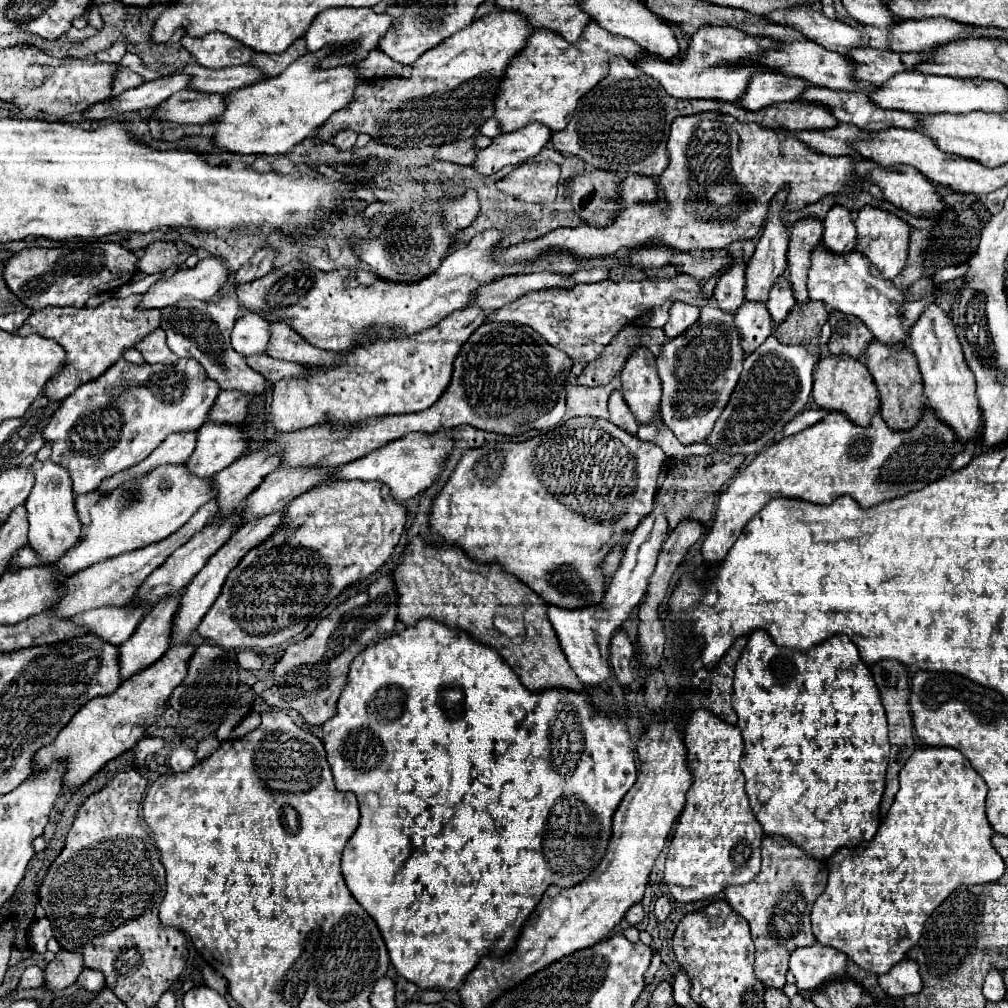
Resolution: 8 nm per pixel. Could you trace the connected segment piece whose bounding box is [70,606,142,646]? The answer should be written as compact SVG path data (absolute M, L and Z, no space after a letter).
M126 606L98 608L98 610L90 610L90 612L70 618L70 622L88 628L90 634L94 634L100 640L114 644L114 646L118 646L118 644L122 644L122 640L130 638L130 634L136 630L140 620L142 620L142 616L138 616L138 612L134 612L134 610L128 610Z

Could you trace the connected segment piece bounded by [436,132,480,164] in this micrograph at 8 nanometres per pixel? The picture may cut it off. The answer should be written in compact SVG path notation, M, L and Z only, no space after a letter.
M476 132L474 136L466 138L466 140L456 140L456 142L450 142L450 144L442 144L440 150L436 152L436 158L440 160L450 160L450 162L456 162L456 164L472 164L478 150L474 148L474 142L480 134Z

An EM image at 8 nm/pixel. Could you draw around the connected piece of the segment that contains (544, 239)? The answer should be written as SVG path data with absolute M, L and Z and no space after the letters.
M700 112L700 114L690 114L690 116L676 116L672 126L670 126L670 138L668 138L668 156L670 156L670 164L668 168L660 174L658 178L658 190L664 192L664 198L658 198L656 202L646 202L646 204L632 204L628 208L624 208L620 214L618 214L618 220L614 220L612 228L594 228L590 224L582 224L578 228L556 228L552 232L548 232L546 236L540 236L536 240L526 240L522 244L516 244L516 246L510 246L510 248L504 248L504 250L498 250L494 252L492 260L494 264L498 266L530 266L534 264L534 260L538 260L540 256L544 254L556 254L556 252L566 252L570 254L574 260L594 260L594 258L614 258L614 256L624 256L624 250L626 252L632 252L636 248L646 248L648 244L662 244L666 248L672 248L676 252L690 252L690 250L704 250L704 248L726 248L730 242L734 240L746 240L746 238L754 238L764 220L766 220L766 214L768 214L768 202L774 198L774 194L784 186L784 184L790 184L790 206L786 206L786 210L798 210L802 208L804 204L810 204L810 202L816 202L820 198L824 198L826 194L836 194L836 192L842 192L842 190L850 190L850 184L852 184L852 174L854 174L854 166L852 166L852 158L850 156L828 156L828 154L820 154L820 152L814 152L810 146L806 146L804 142L800 142L792 132L788 132L786 128L766 128L762 124L742 124L738 122L734 116L728 116L728 114L720 114L720 112Z

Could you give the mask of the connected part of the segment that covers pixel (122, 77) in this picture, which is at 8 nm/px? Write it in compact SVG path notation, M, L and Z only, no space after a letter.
M124 68L122 72L118 72L118 76L114 78L114 90L112 90L112 96L118 96L130 88L136 88L142 84L142 76L138 76L136 72Z

